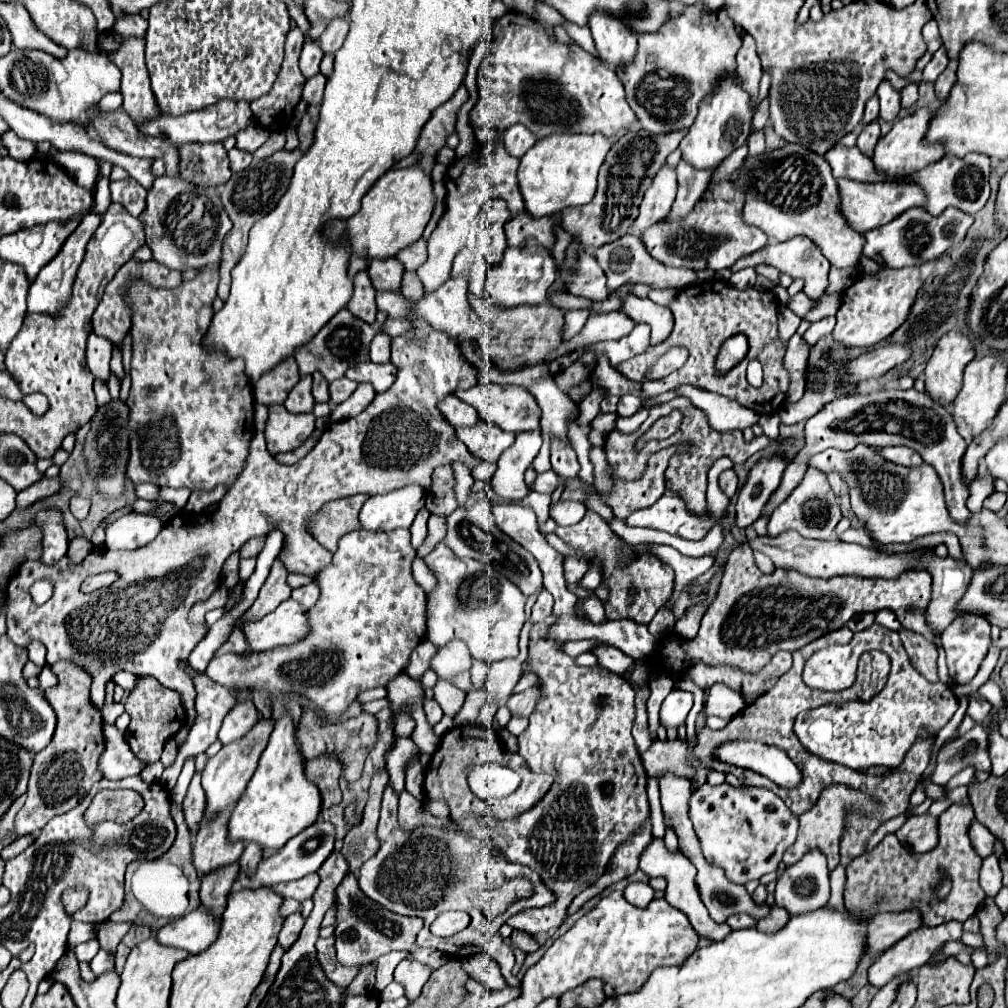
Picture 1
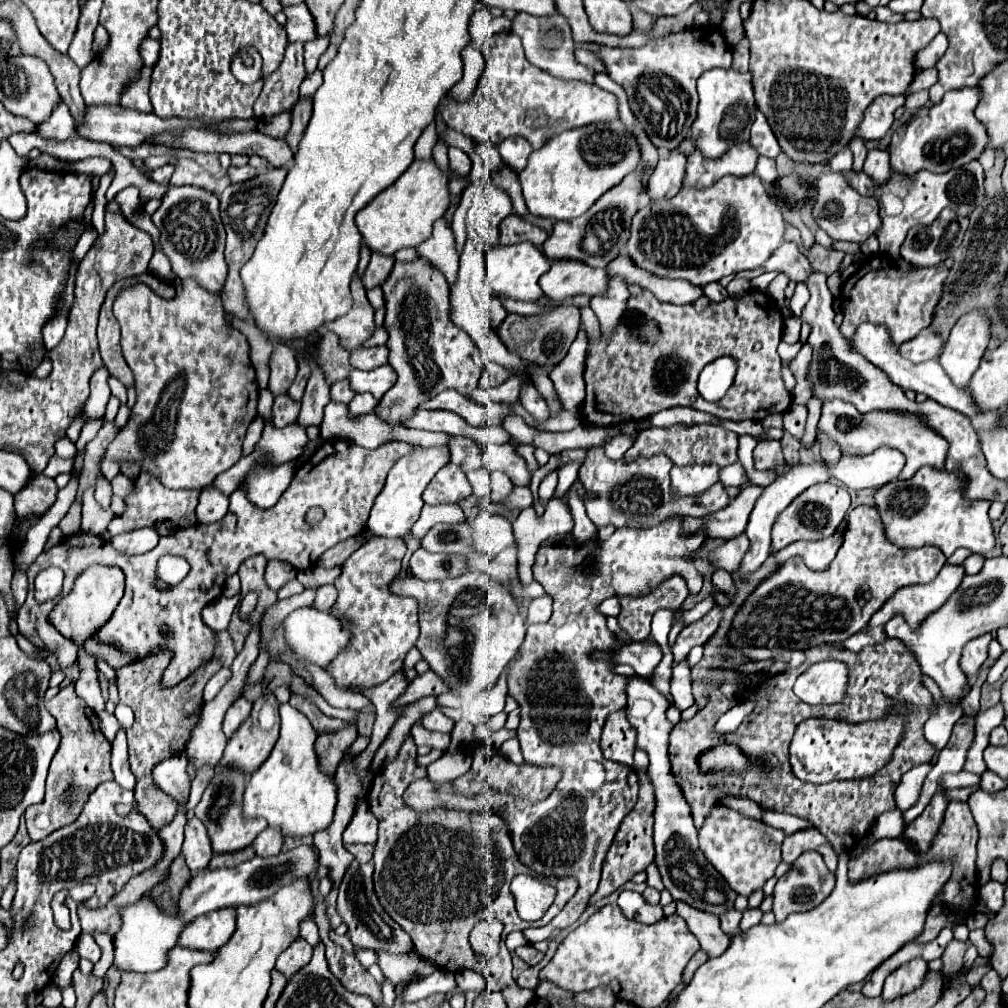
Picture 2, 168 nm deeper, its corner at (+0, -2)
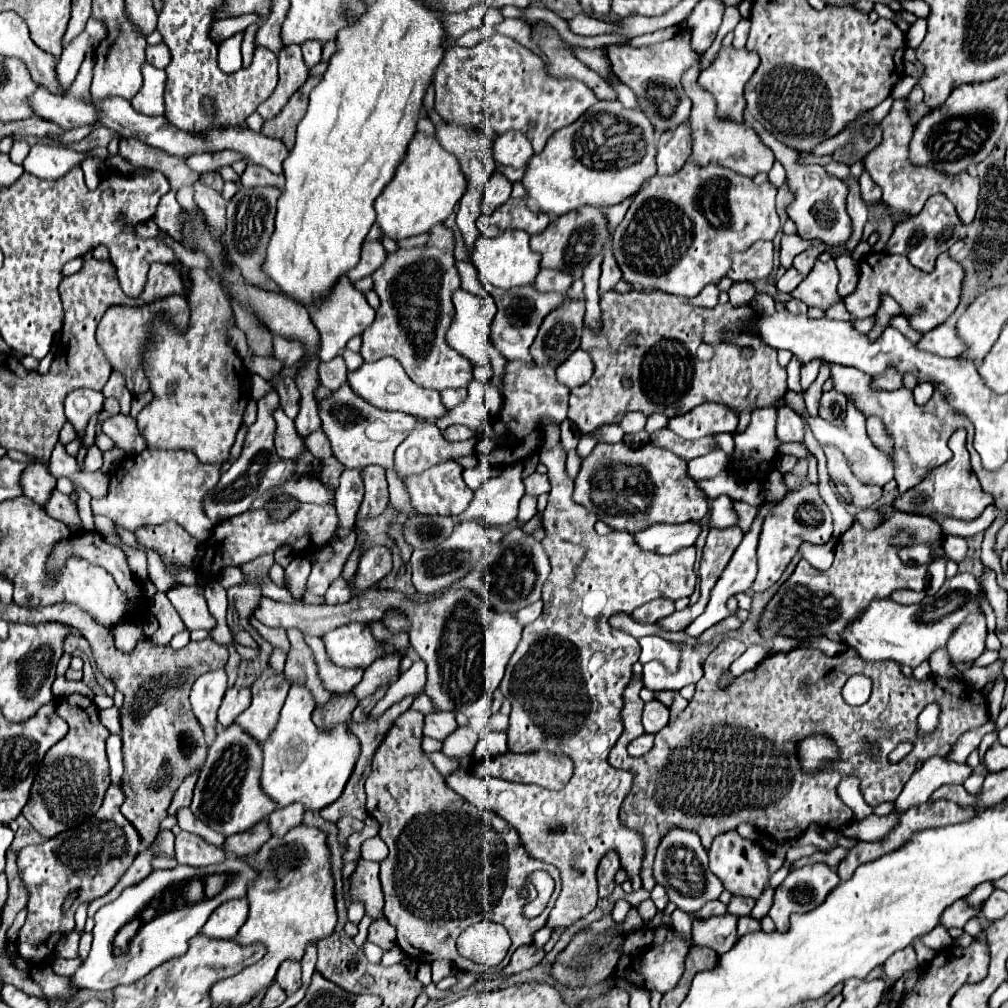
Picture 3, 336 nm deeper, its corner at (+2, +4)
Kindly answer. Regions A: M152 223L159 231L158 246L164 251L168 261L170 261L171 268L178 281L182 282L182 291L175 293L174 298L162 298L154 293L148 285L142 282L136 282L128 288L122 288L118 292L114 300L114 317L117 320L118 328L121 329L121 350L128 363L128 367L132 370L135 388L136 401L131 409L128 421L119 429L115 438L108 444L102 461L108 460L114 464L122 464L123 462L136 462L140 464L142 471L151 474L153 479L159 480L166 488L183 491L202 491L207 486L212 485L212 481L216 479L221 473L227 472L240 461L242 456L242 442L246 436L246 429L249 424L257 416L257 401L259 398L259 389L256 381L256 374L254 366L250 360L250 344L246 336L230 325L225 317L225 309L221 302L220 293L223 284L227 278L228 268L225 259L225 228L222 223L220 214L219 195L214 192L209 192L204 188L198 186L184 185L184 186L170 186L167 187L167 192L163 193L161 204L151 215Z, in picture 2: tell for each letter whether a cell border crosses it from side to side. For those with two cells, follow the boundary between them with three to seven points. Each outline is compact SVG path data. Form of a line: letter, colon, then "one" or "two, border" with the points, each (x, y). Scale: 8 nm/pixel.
A: two, border (181, 281), (184, 278), (192, 278), (203, 287), (219, 294)

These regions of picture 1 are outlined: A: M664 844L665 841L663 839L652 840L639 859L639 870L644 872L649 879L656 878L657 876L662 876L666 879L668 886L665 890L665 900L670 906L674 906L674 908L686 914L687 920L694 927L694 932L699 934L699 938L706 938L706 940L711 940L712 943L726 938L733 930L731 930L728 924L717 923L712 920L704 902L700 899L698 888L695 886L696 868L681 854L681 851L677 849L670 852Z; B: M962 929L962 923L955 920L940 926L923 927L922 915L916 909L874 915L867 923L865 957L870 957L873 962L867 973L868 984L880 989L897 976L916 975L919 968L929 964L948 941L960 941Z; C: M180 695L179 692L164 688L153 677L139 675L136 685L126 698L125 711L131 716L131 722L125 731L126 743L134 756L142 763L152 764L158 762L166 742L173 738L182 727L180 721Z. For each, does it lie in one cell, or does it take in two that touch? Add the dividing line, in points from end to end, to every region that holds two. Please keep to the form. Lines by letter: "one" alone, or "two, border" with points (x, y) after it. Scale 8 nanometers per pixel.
A: one
B: two, border (922, 927), (920, 926), (908, 933), (884, 949), (872, 960)
C: one

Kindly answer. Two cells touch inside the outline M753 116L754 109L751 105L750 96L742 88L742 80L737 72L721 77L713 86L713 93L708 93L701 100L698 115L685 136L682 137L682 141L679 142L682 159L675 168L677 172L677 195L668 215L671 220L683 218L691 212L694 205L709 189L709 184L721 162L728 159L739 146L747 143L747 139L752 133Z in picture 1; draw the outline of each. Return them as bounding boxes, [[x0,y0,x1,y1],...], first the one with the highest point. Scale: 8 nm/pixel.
[[679,72,753,170],[668,159,717,220]]

